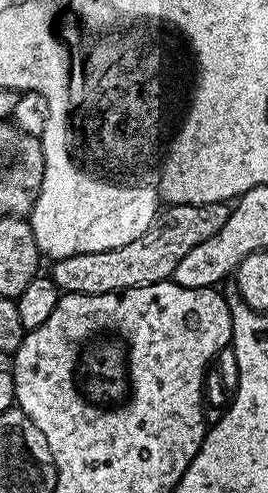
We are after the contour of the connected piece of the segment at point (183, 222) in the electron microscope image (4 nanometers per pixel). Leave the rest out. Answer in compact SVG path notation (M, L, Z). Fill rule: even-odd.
M177 203L165 206L150 229L146 229L142 237L134 237L130 245L62 257L51 264L50 274L61 292L70 295L101 295L163 283L171 280L174 269L178 269L178 261L182 261L190 249L202 245L202 241L210 241L210 237L214 237L222 225L226 225L229 210L228 203Z

